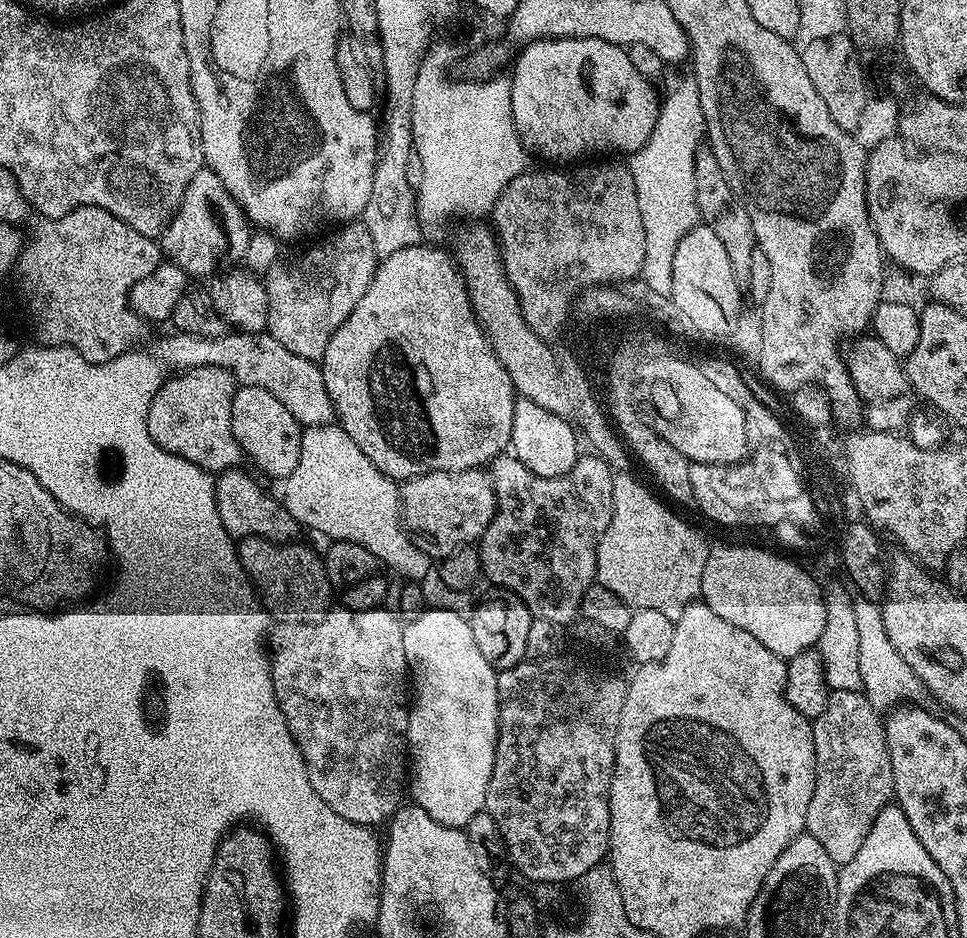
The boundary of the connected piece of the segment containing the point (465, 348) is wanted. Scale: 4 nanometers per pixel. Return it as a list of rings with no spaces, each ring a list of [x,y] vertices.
[[[421,242],[383,257],[366,294],[330,338],[322,361],[340,428],[382,474],[397,482],[427,472],[483,469],[512,442],[518,393],[480,329],[455,259],[436,247]]]

